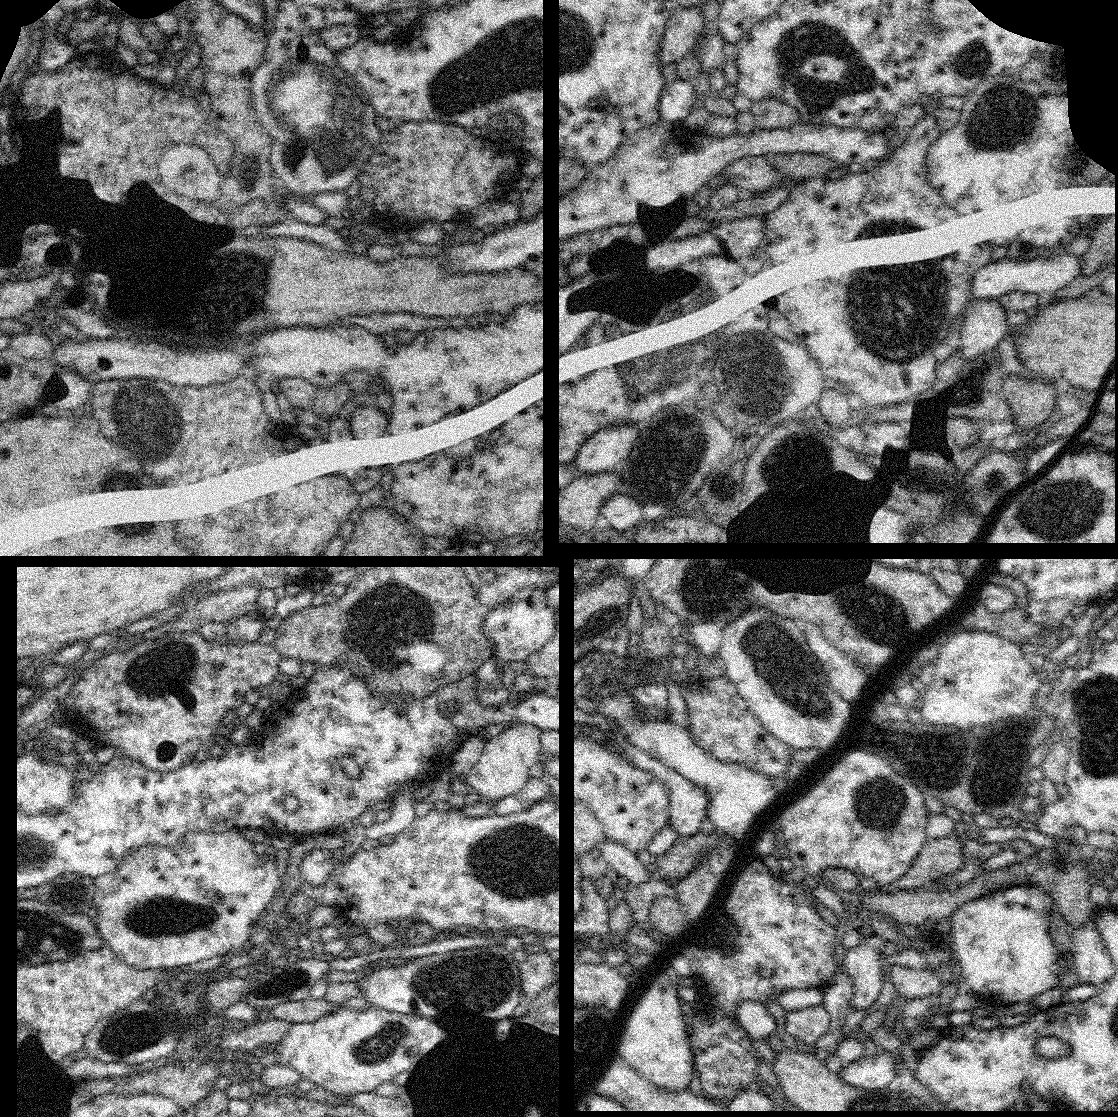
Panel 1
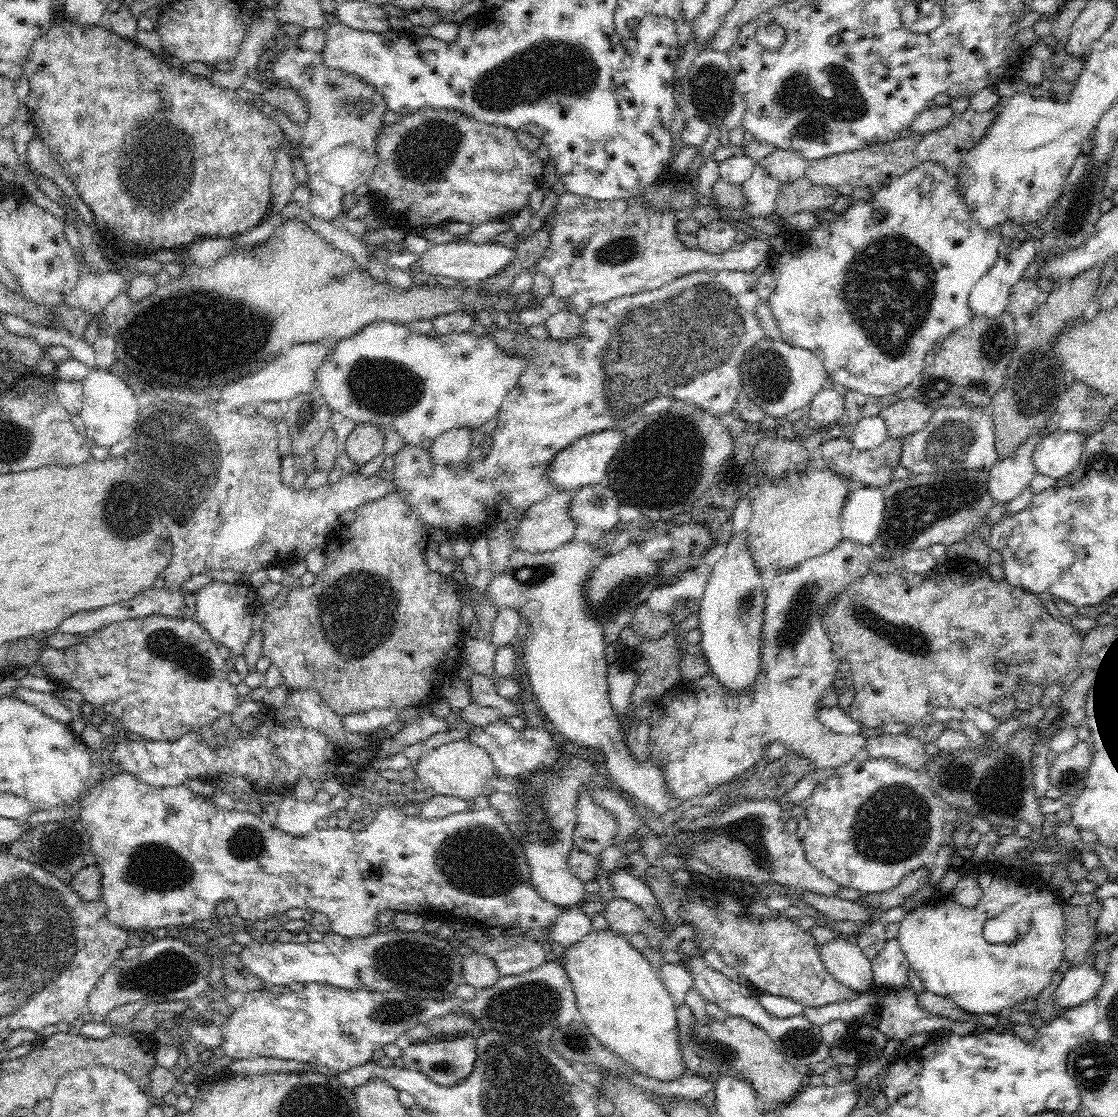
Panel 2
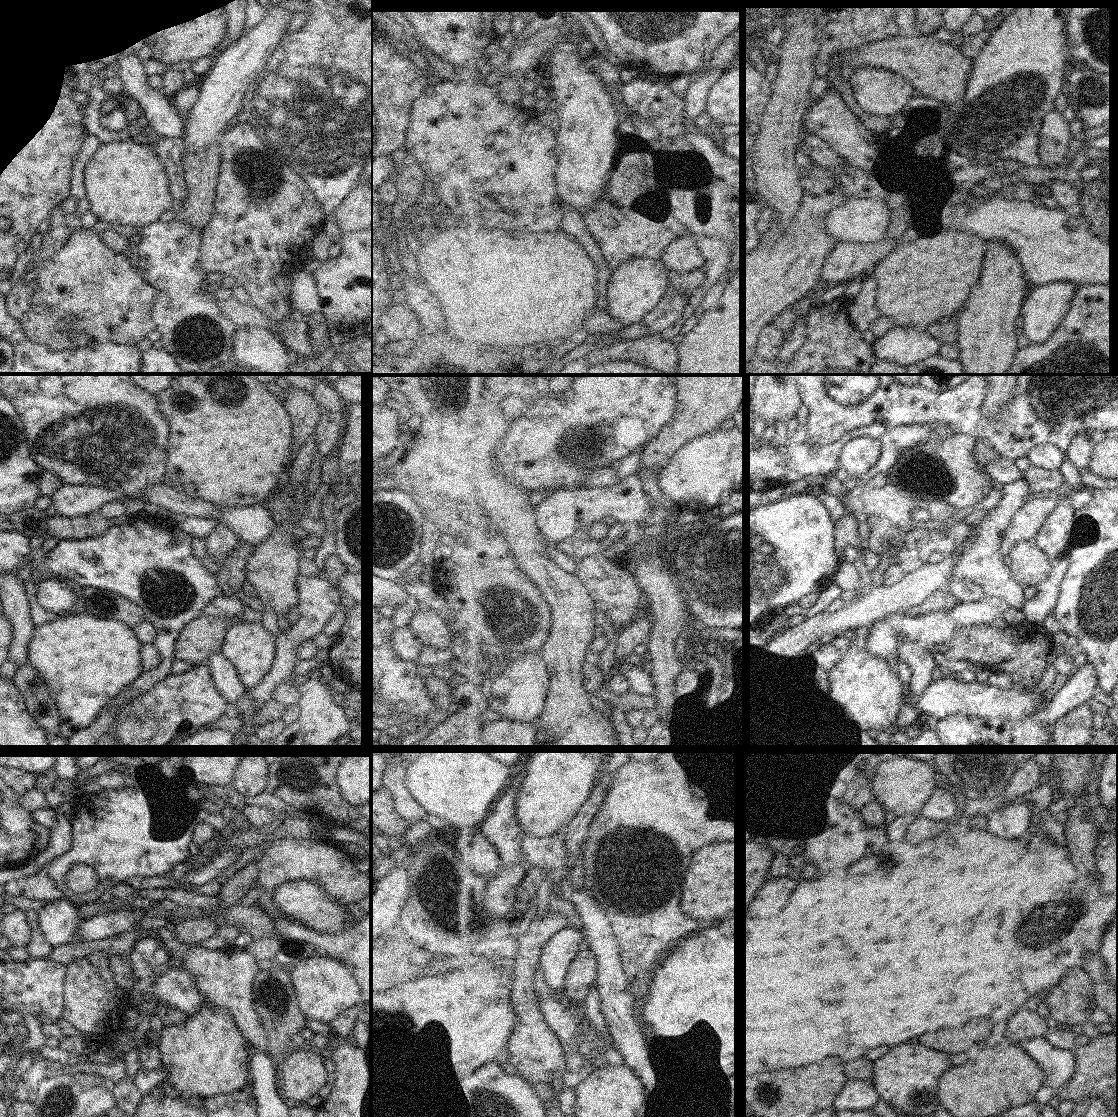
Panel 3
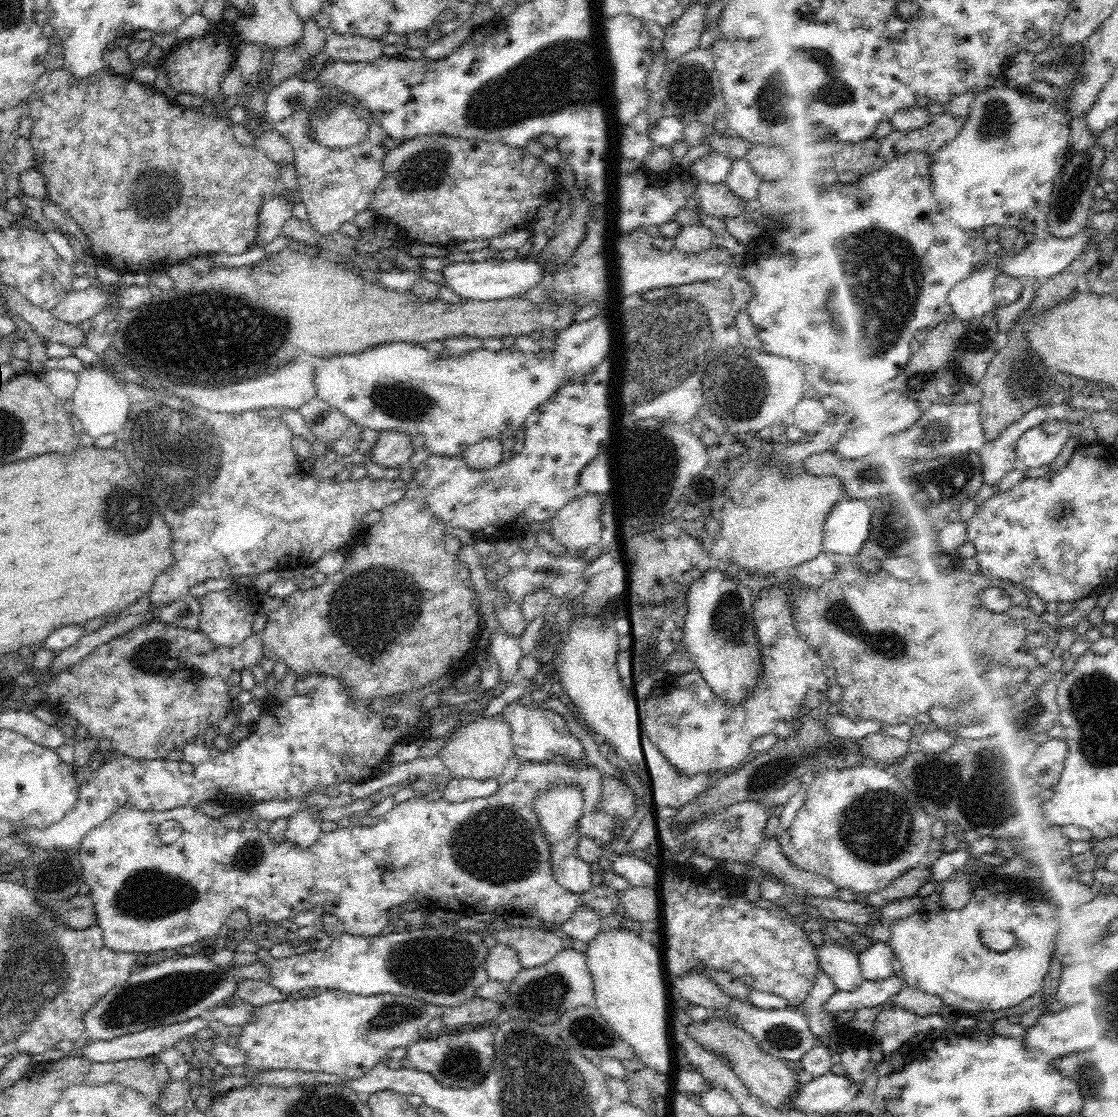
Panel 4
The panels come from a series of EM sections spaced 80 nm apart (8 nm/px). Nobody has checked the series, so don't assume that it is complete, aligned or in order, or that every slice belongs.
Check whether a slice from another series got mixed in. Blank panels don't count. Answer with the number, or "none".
3

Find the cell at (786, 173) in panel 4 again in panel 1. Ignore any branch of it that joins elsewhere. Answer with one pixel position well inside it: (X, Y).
(770, 115)

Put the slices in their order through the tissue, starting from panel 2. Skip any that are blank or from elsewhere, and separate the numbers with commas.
2, 4, 1

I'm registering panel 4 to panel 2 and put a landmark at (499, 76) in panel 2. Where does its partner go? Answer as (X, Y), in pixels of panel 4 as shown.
(500, 89)

